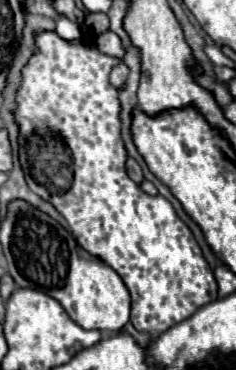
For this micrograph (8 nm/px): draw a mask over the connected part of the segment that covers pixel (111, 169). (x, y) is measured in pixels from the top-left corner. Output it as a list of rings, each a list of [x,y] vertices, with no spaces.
[[[54,32],[38,34],[36,44],[38,44],[38,52],[30,58],[28,66],[22,70],[24,80],[16,96],[19,159],[23,166],[27,166],[25,168],[26,182],[34,193],[45,198],[45,190],[47,190],[45,186],[36,184],[28,174],[28,156],[24,145],[29,138],[27,136],[32,136],[35,128],[38,128],[38,135],[45,141],[53,138],[62,139],[74,160],[71,165],[74,174],[73,182],[70,190],[66,190],[62,196],[48,198],[48,200],[66,218],[76,242],[92,256],[102,258],[108,266],[112,266],[120,274],[132,300],[132,312],[130,312],[132,326],[138,332],[146,332],[150,340],[158,340],[158,336],[164,334],[168,328],[190,318],[202,304],[208,304],[218,296],[218,286],[216,286],[212,268],[204,260],[198,242],[194,240],[190,228],[178,218],[172,204],[160,194],[150,196],[144,190],[140,190],[140,186],[132,182],[124,170],[124,162],[128,154],[120,138],[118,90],[108,80],[110,70],[120,60],[98,52],[86,40],[84,44],[70,44]]]

